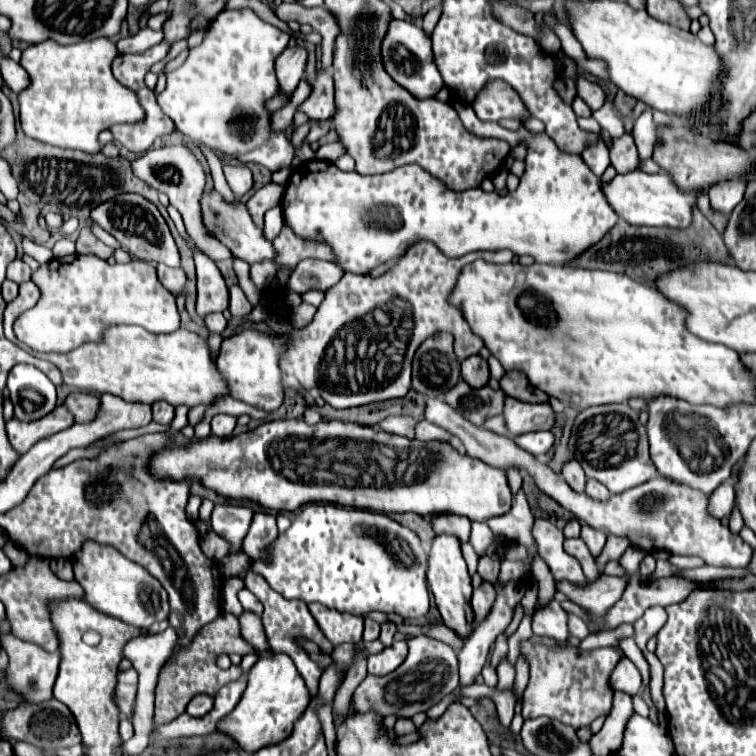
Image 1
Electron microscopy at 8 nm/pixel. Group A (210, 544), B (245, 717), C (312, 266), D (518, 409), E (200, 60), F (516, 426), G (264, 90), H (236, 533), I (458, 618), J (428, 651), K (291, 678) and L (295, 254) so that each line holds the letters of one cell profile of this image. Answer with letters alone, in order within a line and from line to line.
A
B K
C
D F
E G
H
I
J
L

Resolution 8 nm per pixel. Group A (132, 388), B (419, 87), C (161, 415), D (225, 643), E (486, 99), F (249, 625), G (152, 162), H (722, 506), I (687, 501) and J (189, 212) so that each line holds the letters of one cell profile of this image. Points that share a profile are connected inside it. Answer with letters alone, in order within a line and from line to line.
A
B
C
D
E
F
G J
H
I

